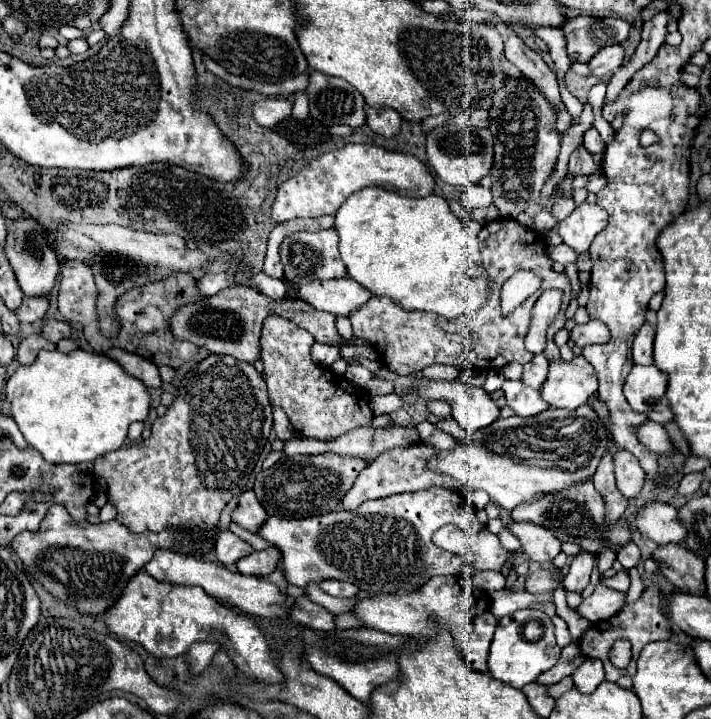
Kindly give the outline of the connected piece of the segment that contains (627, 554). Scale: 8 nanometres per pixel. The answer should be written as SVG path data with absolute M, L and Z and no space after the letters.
M627 544L617 554L617 560L623 564L623 568L635 568L639 564L639 558L641 558L641 552L639 552L639 548L635 544Z

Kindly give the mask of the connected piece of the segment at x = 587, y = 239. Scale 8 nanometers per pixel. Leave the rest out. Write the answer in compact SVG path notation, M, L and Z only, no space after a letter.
M583 202L565 220L559 222L557 232L563 242L577 254L587 252L593 238L607 226L607 212L597 204Z

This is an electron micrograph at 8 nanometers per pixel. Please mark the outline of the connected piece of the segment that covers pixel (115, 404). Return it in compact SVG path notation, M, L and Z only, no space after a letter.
M59 350L39 352L33 364L19 366L7 380L5 396L11 402L13 420L23 432L27 444L39 450L43 458L53 464L93 462L95 458L121 448L127 438L129 424L147 420L151 408L151 394L139 378L127 374L119 362L107 358L105 354L85 350L75 350L71 354L61 354Z

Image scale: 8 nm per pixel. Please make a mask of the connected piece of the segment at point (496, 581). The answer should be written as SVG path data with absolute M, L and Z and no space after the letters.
M477 572L473 576L473 584L485 592L495 592L505 588L505 576L501 572Z

